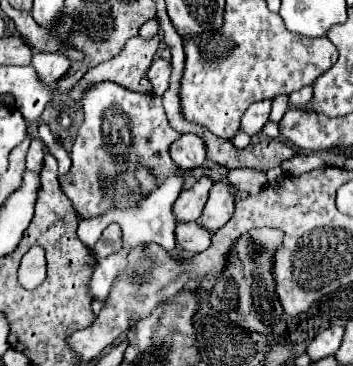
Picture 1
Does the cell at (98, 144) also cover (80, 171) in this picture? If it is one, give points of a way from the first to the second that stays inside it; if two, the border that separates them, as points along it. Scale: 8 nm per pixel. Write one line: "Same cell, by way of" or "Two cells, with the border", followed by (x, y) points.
Same cell, by way of (83, 153)

